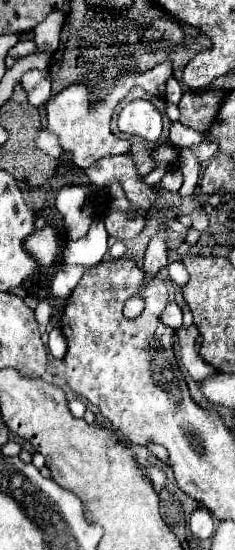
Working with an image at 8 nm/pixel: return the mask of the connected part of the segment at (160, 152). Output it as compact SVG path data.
M167 141L167 143L163 143L161 147L155 149L155 159L159 161L159 167L167 167L167 165L171 165L173 161L177 161L177 151L175 151L175 147Z

